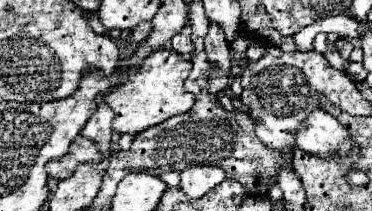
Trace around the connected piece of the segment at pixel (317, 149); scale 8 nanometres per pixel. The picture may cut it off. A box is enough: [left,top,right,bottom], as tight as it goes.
[296,109,350,157]

